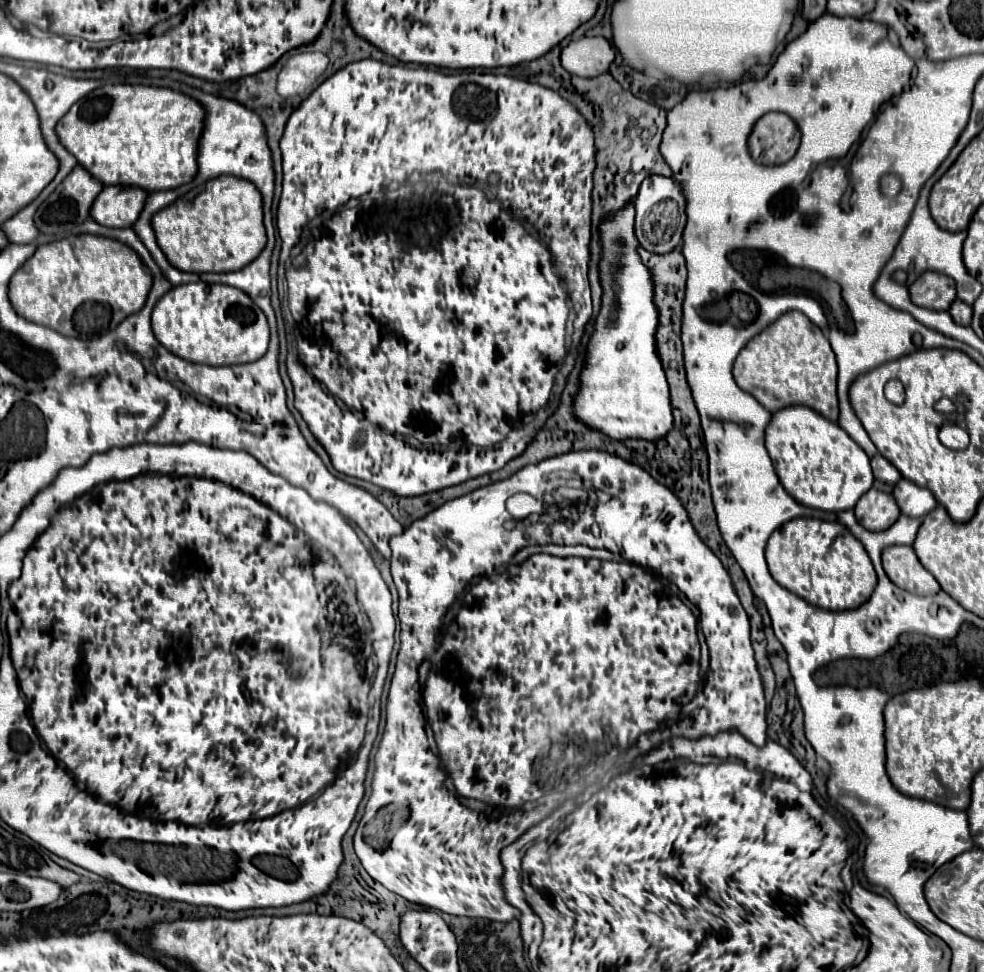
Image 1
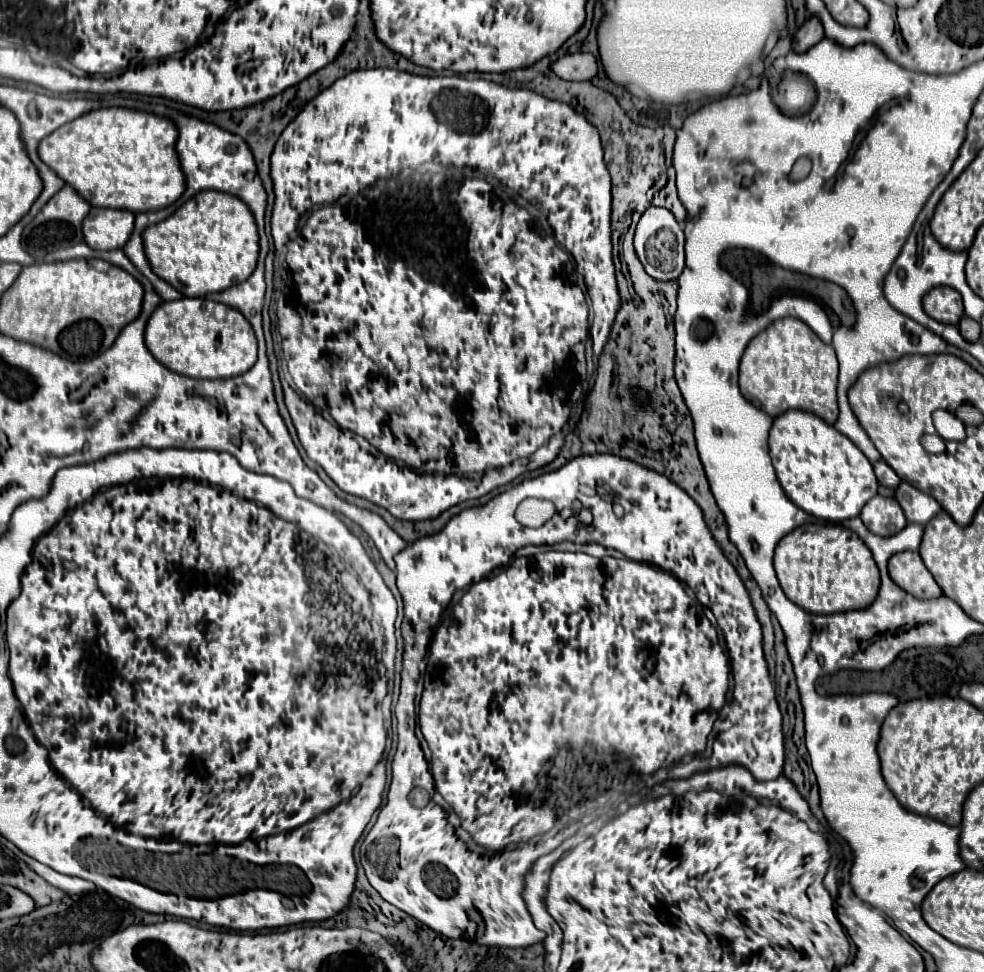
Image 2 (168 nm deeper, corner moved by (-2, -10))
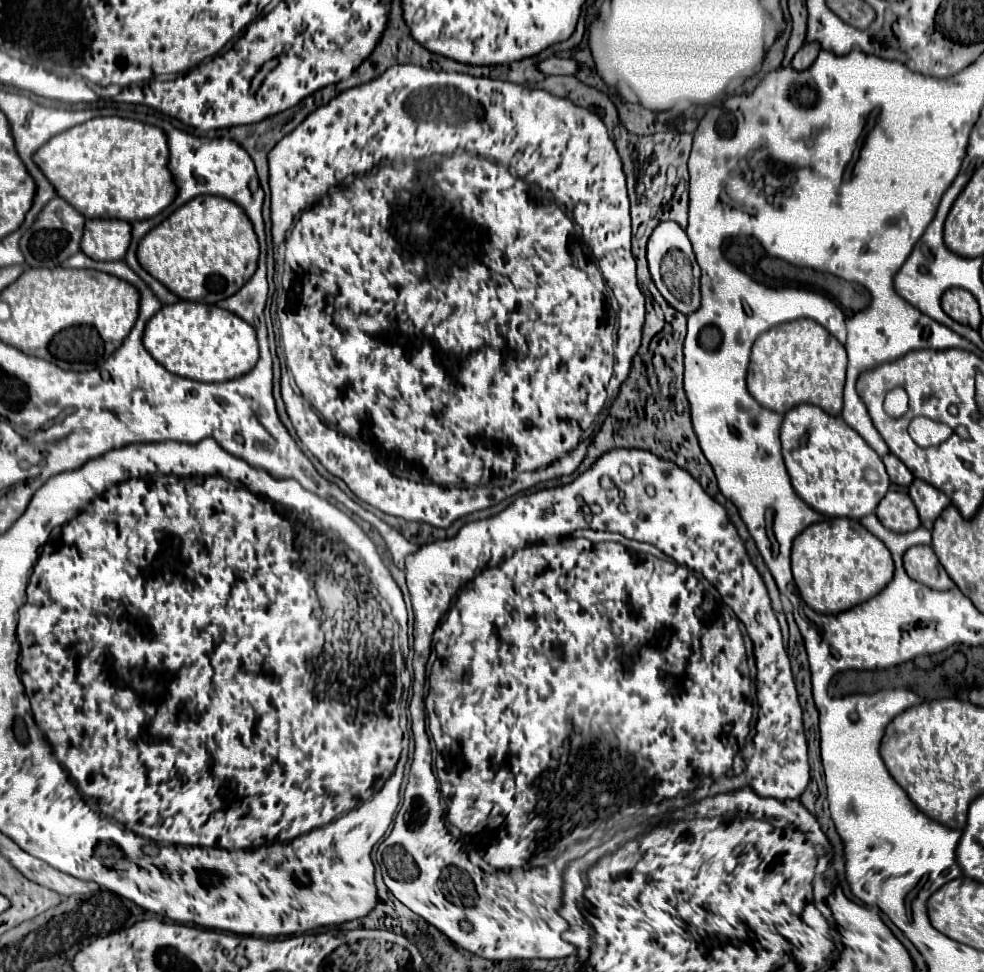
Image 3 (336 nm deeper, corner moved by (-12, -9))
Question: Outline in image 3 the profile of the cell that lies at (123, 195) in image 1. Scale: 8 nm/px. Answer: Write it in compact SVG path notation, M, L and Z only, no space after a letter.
M91 218L85 222L81 250L93 260L123 260L129 242L129 222L107 222L107 218Z

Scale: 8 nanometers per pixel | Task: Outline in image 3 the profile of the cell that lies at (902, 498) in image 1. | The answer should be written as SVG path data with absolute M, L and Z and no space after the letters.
M913 480L909 486L909 496L917 506L921 524L931 528L935 518L945 510L947 504L951 504L951 500L941 492L935 490L935 486L923 482L923 480Z

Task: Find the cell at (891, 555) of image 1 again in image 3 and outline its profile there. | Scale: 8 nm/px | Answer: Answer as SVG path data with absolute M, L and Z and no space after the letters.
M913 546L905 552L903 558L905 572L911 580L917 580L935 590L949 590L953 588L953 580L939 564L931 546Z

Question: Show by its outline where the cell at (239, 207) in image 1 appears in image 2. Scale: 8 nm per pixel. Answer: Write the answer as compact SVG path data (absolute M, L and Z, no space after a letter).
M201 191L193 199L185 201L173 215L169 215L169 219L147 227L141 237L145 257L153 273L185 297L205 297L207 293L225 291L245 281L253 273L259 255L259 237L253 215L249 215L249 209L245 209L239 199L233 199L221 191Z

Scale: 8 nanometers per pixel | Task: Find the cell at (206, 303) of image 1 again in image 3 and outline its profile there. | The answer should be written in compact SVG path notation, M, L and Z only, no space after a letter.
M183 302L163 306L143 334L147 352L169 372L199 382L225 382L247 374L259 360L259 342L253 326L243 318L205 302Z

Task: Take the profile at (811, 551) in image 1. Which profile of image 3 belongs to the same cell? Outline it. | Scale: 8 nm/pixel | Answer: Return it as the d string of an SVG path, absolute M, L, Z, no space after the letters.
M827 518L823 522L811 524L795 538L791 548L791 570L799 594L809 608L821 614L837 614L879 594L893 578L893 560L885 544L879 538L875 538L865 526L861 526L859 520Z

